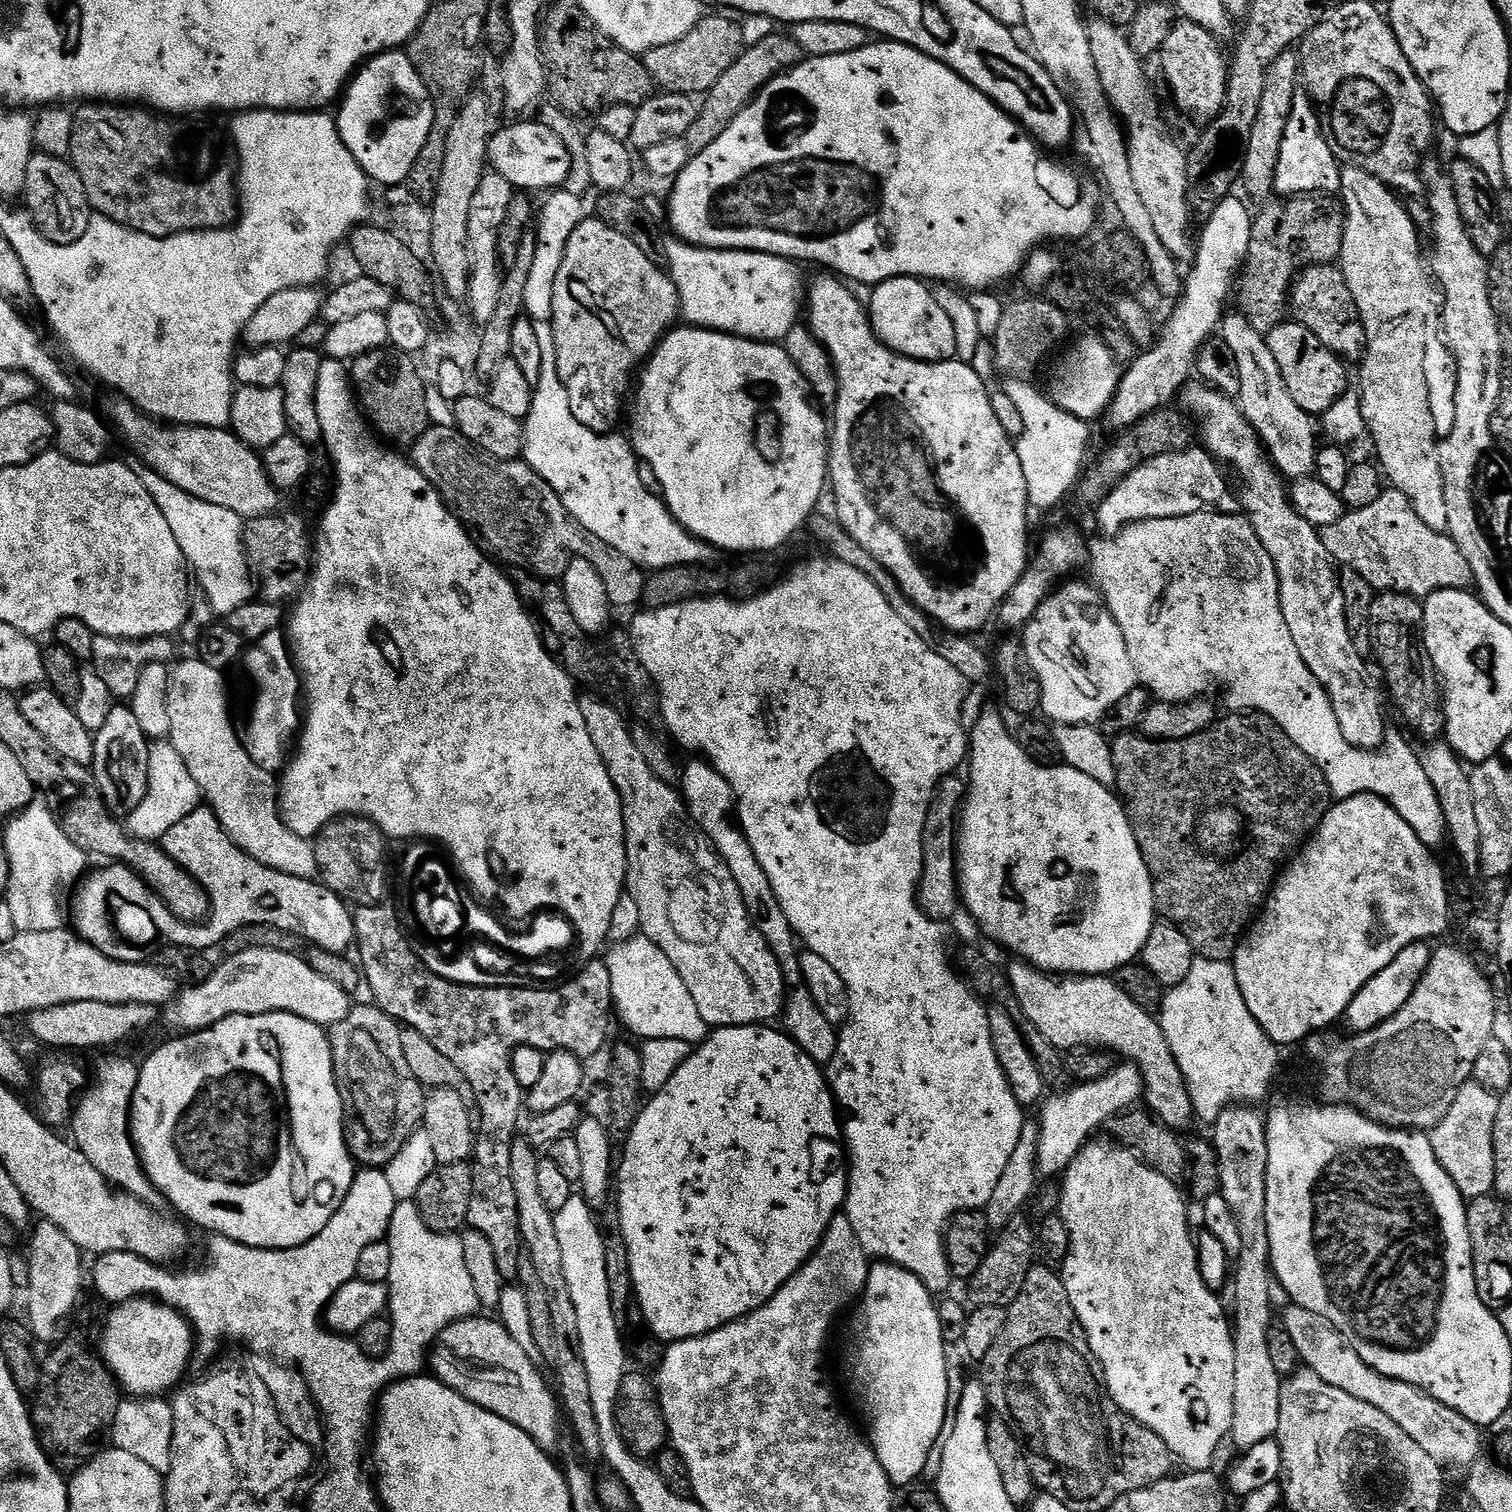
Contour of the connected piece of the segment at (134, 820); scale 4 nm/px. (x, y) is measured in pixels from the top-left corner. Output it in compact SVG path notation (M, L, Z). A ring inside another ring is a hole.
M171 742L153 743L150 747L146 798L142 798L140 805L126 818L128 833L137 840L163 841L170 829L178 826L178 822L182 822L186 814L201 807L201 804L202 793L194 778L190 778L190 770L186 770L186 762L182 762L182 754L174 750Z

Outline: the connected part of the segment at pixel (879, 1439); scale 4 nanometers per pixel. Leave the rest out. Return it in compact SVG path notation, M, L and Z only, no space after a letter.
M876 1262L868 1269L864 1295L852 1314L852 1341L848 1352L856 1367L852 1384L860 1391L860 1412L868 1423L866 1439L878 1454L878 1462L882 1462L882 1470L886 1470L893 1486L912 1484L923 1477L926 1458L937 1447L950 1416L948 1356L944 1353L942 1326L938 1326L937 1301L916 1276L896 1265Z

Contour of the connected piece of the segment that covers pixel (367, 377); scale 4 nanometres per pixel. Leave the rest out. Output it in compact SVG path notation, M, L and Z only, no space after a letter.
M383 348L367 352L350 366L350 378L358 402L375 431L383 439L389 438L389 443L405 448L415 444L432 424L424 382L413 360L409 353Z

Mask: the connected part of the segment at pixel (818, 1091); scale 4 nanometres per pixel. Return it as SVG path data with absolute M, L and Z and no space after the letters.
M751 1024L750 1026L738 1026L737 1028L718 1028L715 1029L693 1051L692 1056L686 1062L682 1062L682 1066L678 1066L678 1074L674 1074L674 1078L670 1078L670 1082L666 1082L666 1086L662 1086L660 1092L655 1093L651 1097L652 1100L643 1105L640 1109L639 1118L632 1124L632 1131L627 1133L624 1144L624 1157L618 1160L618 1192L620 1188L620 1208L618 1207L618 1215L620 1218L620 1232L624 1236L624 1241L628 1247L630 1254L630 1270L632 1271L632 1287L634 1289L634 1300L640 1304L640 1312L644 1315L647 1331L653 1336L664 1342L675 1342L678 1340L689 1340L695 1336L704 1336L708 1332L713 1332L719 1328L725 1328L727 1324L732 1324L736 1320L742 1320L750 1315L754 1310L758 1310L770 1298L774 1298L776 1291L784 1285L792 1275L800 1269L806 1261L808 1261L816 1247L822 1242L822 1238L826 1234L832 1219L841 1215L842 1209L845 1207L848 1199L848 1173L846 1171L846 1148L842 1143L842 1120L838 1115L838 1105L832 1095L832 1089L826 1079L825 1073L822 1071L821 1065L815 1064L801 1048L799 1048L791 1036L783 1031L775 1032L772 1026L761 1026Z

